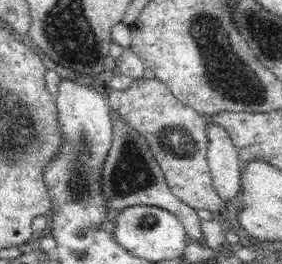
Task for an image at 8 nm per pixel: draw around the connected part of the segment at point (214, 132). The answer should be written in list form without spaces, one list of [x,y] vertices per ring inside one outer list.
[[[212,124],[208,127],[208,147],[206,152],[212,185],[221,200],[239,198],[239,164],[237,149],[224,127]]]

